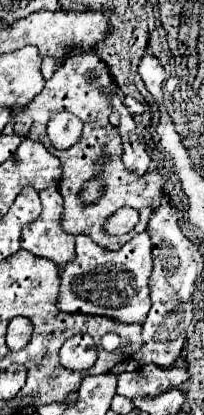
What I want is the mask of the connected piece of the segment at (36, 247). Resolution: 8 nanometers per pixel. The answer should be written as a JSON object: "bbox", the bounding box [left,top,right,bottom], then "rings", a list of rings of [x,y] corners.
{"bbox":[21,186,75,268],"rings":[[[51,186],[51,188],[41,190],[39,198],[41,198],[43,210],[37,216],[37,220],[33,220],[31,224],[27,224],[27,228],[23,228],[23,232],[21,232],[21,248],[29,250],[35,256],[43,256],[43,258],[55,262],[57,268],[63,268],[63,264],[69,264],[71,260],[75,260],[75,236],[67,234],[63,230],[63,224],[61,224],[61,216],[63,216],[61,192],[59,192],[57,186]]]}

